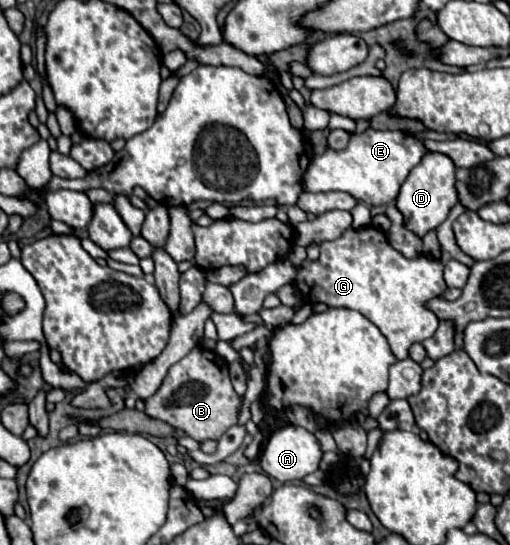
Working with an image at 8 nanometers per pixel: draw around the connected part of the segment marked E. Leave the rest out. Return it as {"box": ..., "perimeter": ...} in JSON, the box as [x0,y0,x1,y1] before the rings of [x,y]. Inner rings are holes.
{"box":[305,128,427,206],"perimeter":[[[367,128],[363,134],[353,134],[347,148],[327,150],[313,158],[305,172],[307,192],[347,192],[367,206],[391,204],[399,196],[399,188],[407,174],[421,162],[427,148],[413,136],[399,130],[373,130]]]}

